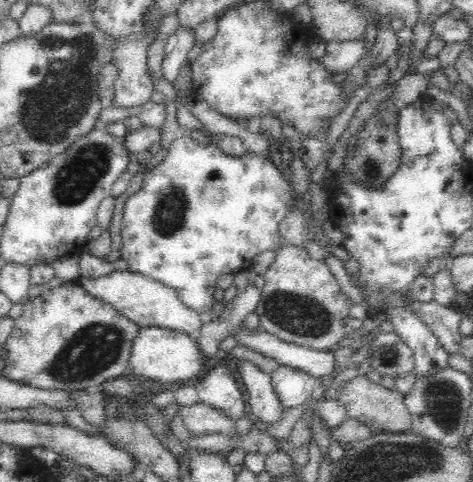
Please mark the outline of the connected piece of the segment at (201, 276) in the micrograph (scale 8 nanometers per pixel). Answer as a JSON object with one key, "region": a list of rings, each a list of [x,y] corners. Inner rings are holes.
{"region":[[[187,136],[174,139],[168,149],[167,157],[159,165],[155,165],[155,167],[147,171],[139,190],[128,197],[124,205],[121,228],[123,255],[121,255],[121,258],[127,261],[129,269],[132,272],[140,273],[145,277],[172,287],[177,292],[179,299],[189,309],[193,309],[206,317],[209,311],[211,311],[213,303],[215,303],[215,300],[213,300],[213,295],[215,295],[214,285],[221,275],[224,273],[233,274],[243,271],[243,269],[249,269],[249,263],[251,263],[253,257],[257,257],[261,253],[265,253],[265,251],[273,251],[276,253],[286,245],[279,233],[279,226],[284,220],[284,217],[291,211],[293,198],[291,197],[289,185],[283,180],[283,175],[279,170],[280,165],[275,157],[265,158],[265,156],[248,153],[241,157],[226,155],[225,152],[217,147],[217,142],[213,139],[207,140],[207,145],[198,145]]]}

